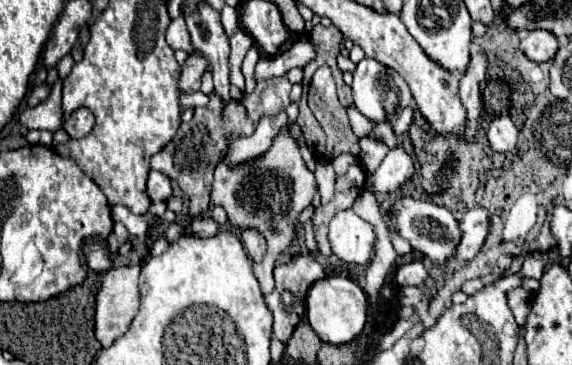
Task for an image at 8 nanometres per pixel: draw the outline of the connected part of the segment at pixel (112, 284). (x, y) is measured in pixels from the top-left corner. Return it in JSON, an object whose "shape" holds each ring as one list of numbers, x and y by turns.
{"shape":[[120,267,104,273,102,289,96,299,96,331,94,331,102,347,110,347,118,337,122,337,130,329,132,319,138,313,138,307,140,307,138,273,140,273,140,267]]}

